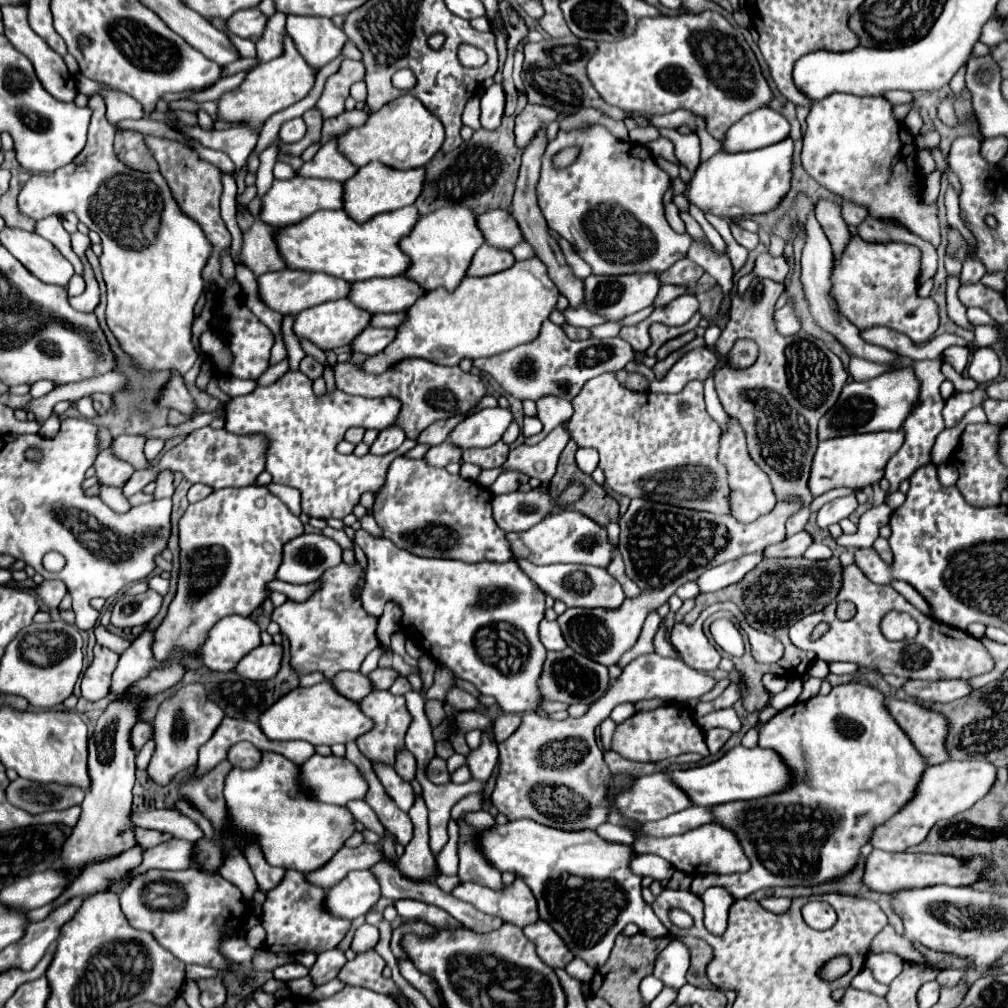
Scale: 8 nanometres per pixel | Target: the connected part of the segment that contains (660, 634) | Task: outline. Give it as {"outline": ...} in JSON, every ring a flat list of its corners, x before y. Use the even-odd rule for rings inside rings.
{"outline":[[661,620,661,626,653,638,653,646,655,646,655,652,659,656,665,656,665,658,681,658,679,652,673,648,673,644,667,640,667,628,665,628,665,620]]}

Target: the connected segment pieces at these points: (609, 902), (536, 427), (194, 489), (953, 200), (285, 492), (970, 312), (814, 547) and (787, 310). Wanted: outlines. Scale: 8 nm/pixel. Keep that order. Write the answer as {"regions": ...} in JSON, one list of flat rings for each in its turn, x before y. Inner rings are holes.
{"regions":[[[513,820,507,824,493,824,487,830,477,830,477,848,485,860,499,872,511,872,521,878,535,894,539,904,539,916,553,926,553,930,565,940,569,950,585,960,593,970,607,962,607,956,615,944,615,938,627,924,637,924,647,936,665,936,667,928,655,916,653,908,643,902,641,896,641,876,629,870,629,860,633,850,621,844,609,844,601,840,593,830,583,832,563,832,533,820]],[[525,416,525,420,523,420,523,434,525,436,539,434,541,428,543,428,543,424,541,424,541,420,537,416]],[[193,484,193,486,189,488,189,492,187,492,187,498,189,498,189,502,199,502,199,500,203,500,205,496,209,496,211,492,213,492,213,488,207,486,207,484]],[[949,184,947,192,945,192,945,208,947,208,947,220,951,226,955,226,969,244,973,244,973,236,969,234,969,230,963,226,963,222,959,220,959,198,957,198,957,192,953,188,953,184]],[[273,482,268,484,267,488,284,502,293,514,297,516,301,514,301,493,299,490]],[[967,308,967,318,973,326,979,326,979,324,997,324,995,320,989,320,987,312,979,310,979,308]],[[811,544,807,550,805,550,805,554,803,554,805,558,811,558,811,560,827,560,829,556,833,556,831,554,831,550,825,546,825,544]],[[785,304,781,310,775,312,775,328,783,336,791,336,791,334,799,332,801,324,799,324,799,320,797,320,791,304]]]}

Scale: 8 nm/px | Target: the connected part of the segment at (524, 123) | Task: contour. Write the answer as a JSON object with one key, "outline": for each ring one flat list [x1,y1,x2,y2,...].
{"outline":[[527,104,525,110,515,118,515,146,519,150,525,150,527,144,531,144,531,140,535,138,535,132,551,124,555,118,557,114,551,108,539,104]]}

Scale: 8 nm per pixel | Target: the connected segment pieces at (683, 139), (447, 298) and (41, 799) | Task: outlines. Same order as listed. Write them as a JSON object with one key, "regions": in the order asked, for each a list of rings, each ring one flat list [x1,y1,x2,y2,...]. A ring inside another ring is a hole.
{"regions":[[[667,130,665,138,669,138,675,144,675,156,679,164,683,164,689,172,695,172,699,160,699,136,695,132,683,136,677,130]],[[539,258,515,262,511,268,493,276,463,278,455,292,447,292,445,288,425,292,407,310,407,320,395,328,397,336,385,352,369,356,359,368,363,368,363,372,383,374,405,358,459,366,463,358,477,360,497,356,499,352,507,352,537,338,539,328,555,308,557,298,559,290,547,276,547,268]],[[17,778,7,786,7,800,31,814,39,814,45,810,65,810,75,804,81,804,85,790,79,786,65,784,41,784,25,778]]]}

